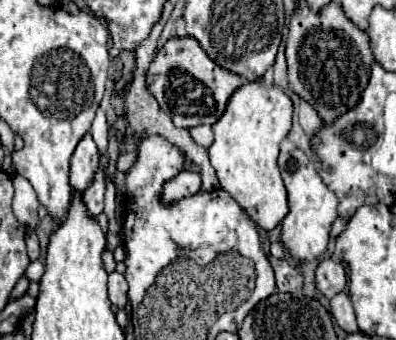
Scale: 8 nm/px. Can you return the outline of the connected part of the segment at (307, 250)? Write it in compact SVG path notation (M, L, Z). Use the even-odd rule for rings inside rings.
M293 149L291 153L281 153L279 169L289 195L289 215L281 223L281 241L289 251L289 255L293 255L297 261L313 261L319 255L323 255L323 251L327 249L329 231L333 221L337 219L337 197L323 183L311 159L301 149Z

